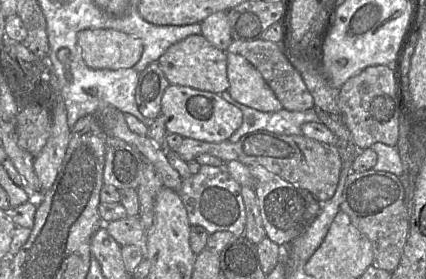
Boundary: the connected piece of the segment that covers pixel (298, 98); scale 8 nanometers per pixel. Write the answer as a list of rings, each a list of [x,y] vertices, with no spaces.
[[[258,39],[254,41],[233,40],[227,53],[239,54],[246,58],[263,76],[275,93],[283,108],[290,111],[305,111],[314,108],[314,99],[308,91],[299,71],[292,65],[289,56],[279,44]]]

